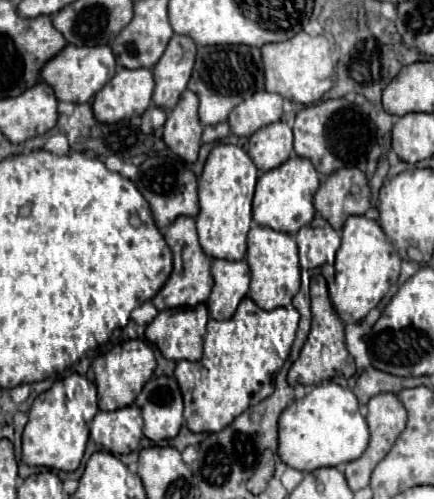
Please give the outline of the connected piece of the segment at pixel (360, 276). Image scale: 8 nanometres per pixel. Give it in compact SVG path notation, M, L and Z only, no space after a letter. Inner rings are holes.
M351 215L345 221L341 247L335 255L335 291L331 293L331 303L343 323L359 323L373 307L381 303L389 287L397 283L401 269L401 257L393 251L389 239L381 231L377 221L367 217Z

